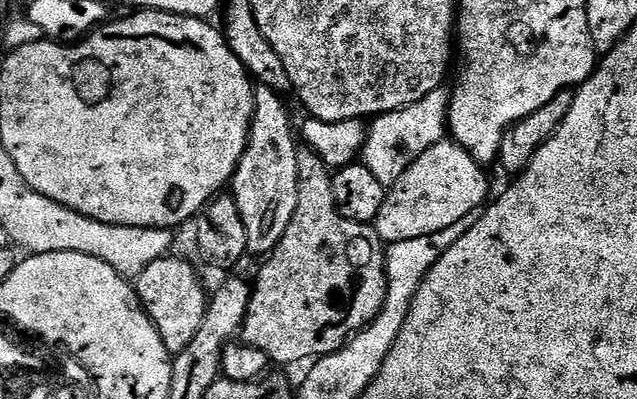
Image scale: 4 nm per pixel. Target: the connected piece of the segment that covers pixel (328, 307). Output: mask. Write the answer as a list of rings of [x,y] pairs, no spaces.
[[[300,149],[297,150],[296,156],[298,157],[298,205],[294,209],[294,217],[290,221],[290,225],[286,229],[286,233],[282,237],[282,241],[279,245],[276,246],[275,249],[263,260],[264,268],[261,269],[260,272],[256,275],[256,283],[254,279],[254,286],[250,291],[250,298],[248,300],[248,312],[246,313],[246,317],[244,318],[244,325],[242,328],[242,339],[243,342],[249,343],[251,347],[257,347],[258,349],[262,349],[262,353],[266,353],[269,357],[269,360],[273,364],[276,363],[300,363],[303,359],[308,359],[307,361],[315,360],[317,357],[321,355],[329,355],[330,353],[334,353],[335,351],[340,351],[344,348],[344,344],[348,342],[349,338],[356,334],[357,331],[364,330],[365,327],[368,326],[369,323],[372,322],[373,319],[376,318],[376,314],[380,312],[382,309],[382,305],[384,304],[384,298],[386,297],[386,293],[388,292],[388,272],[386,270],[386,251],[382,246],[382,242],[380,236],[378,236],[369,224],[366,223],[355,223],[354,221],[350,221],[345,215],[340,214],[340,210],[336,207],[336,202],[334,202],[334,193],[332,192],[332,175],[330,174],[329,168],[325,167],[323,161],[318,158],[316,152],[311,149]]]

